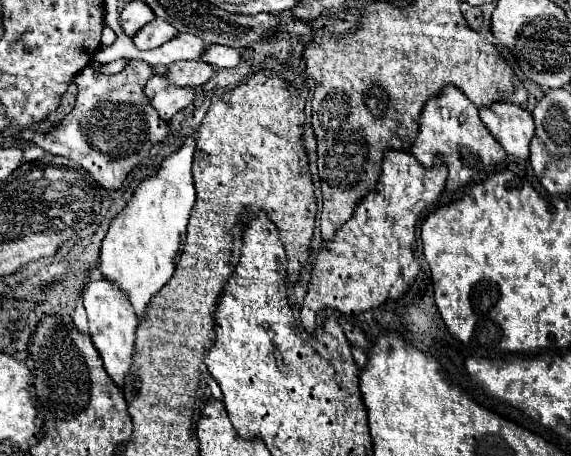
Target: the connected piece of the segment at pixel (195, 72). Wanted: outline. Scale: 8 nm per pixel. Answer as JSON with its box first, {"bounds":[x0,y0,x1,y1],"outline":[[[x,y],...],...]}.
{"bounds":[165,61,217,87],"outline":[[[177,61],[171,63],[165,71],[169,81],[179,87],[197,87],[211,79],[217,69],[203,61]]]}

